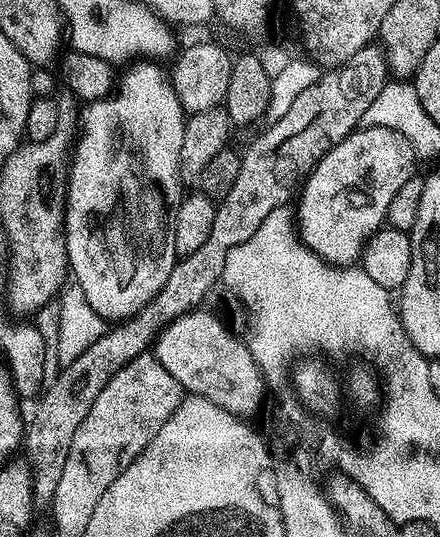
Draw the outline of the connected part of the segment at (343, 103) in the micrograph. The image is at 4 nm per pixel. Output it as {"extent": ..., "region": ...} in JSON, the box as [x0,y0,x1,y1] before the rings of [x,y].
{"extent":[23,42,390,505],"region":[[[373,42],[363,50],[351,54],[351,58],[345,64],[322,71],[318,75],[315,86],[307,86],[307,90],[303,90],[303,94],[299,94],[299,98],[291,102],[287,114],[283,114],[283,118],[272,121],[268,125],[269,129],[262,136],[255,137],[246,152],[240,153],[239,174],[235,177],[231,191],[217,204],[215,226],[211,226],[211,234],[204,240],[203,246],[199,246],[195,254],[187,254],[178,259],[171,274],[167,274],[167,282],[163,282],[163,290],[159,290],[155,298],[151,298],[151,302],[143,306],[143,310],[139,310],[127,320],[106,327],[103,338],[97,339],[89,349],[83,350],[83,354],[79,354],[75,362],[64,365],[60,369],[61,373],[58,374],[57,381],[53,385],[50,383],[40,393],[36,401],[38,402],[37,409],[33,412],[33,421],[30,424],[28,421],[27,431],[23,436],[23,448],[24,451],[29,451],[27,458],[33,469],[34,499],[38,505],[52,505],[55,486],[59,486],[63,466],[67,466],[67,454],[71,454],[71,441],[75,438],[75,430],[79,430],[83,418],[87,418],[91,406],[95,406],[95,398],[99,398],[103,386],[107,386],[107,382],[111,382],[111,378],[115,378],[115,374],[119,374],[119,370],[123,370],[127,362],[131,362],[136,356],[146,355],[152,349],[162,328],[166,328],[175,318],[200,309],[204,305],[201,303],[208,298],[209,291],[221,284],[223,266],[227,266],[227,254],[231,254],[235,246],[247,242],[247,238],[251,238],[251,234],[259,230],[263,218],[267,218],[271,210],[286,207],[294,199],[299,185],[320,162],[323,154],[330,152],[335,145],[343,142],[343,138],[347,138],[352,132],[362,127],[361,119],[363,114],[367,114],[367,106],[375,102],[379,90],[383,90],[383,86],[389,83],[390,79],[389,59],[385,56],[385,50]]]}

